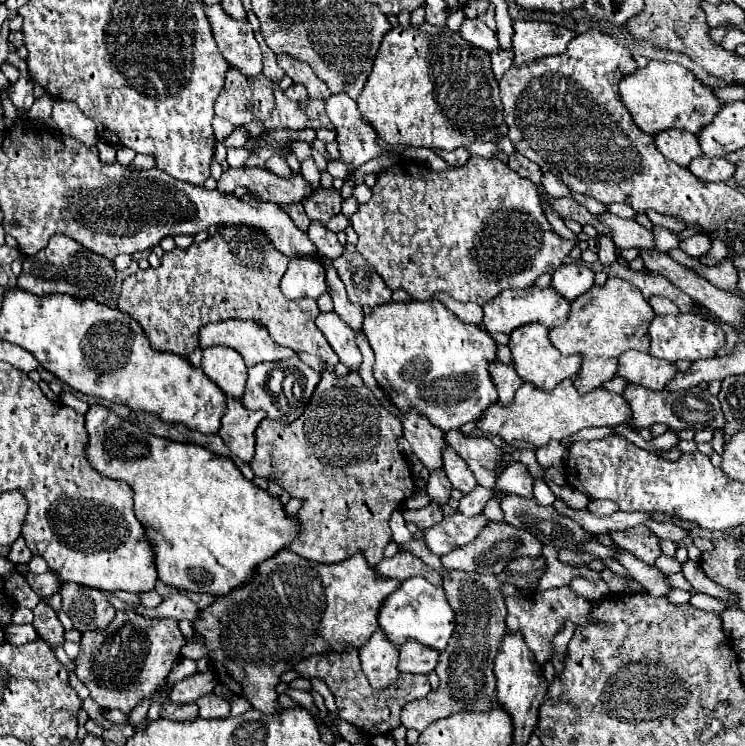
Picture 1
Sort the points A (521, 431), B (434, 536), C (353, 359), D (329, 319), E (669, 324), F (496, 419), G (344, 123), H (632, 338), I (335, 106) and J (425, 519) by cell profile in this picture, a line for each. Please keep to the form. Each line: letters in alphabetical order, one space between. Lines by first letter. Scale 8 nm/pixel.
A F
B
C D
E
G I
H
J

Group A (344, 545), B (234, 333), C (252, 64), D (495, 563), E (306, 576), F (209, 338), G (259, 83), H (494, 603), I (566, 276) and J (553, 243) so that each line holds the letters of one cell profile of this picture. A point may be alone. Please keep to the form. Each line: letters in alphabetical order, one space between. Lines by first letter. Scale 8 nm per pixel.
A
B F
C
D
E
G
H
I
J

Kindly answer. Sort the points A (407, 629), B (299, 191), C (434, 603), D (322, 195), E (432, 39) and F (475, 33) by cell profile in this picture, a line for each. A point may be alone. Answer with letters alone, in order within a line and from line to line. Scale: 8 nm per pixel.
A C
B
D
E
F

